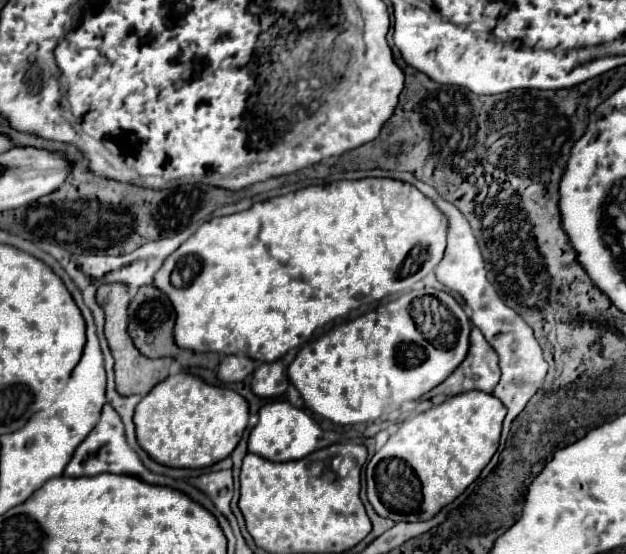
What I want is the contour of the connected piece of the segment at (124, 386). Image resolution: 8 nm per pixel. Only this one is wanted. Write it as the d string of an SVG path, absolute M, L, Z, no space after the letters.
M104 284L98 288L96 292L96 300L100 306L104 306L104 316L106 316L106 324L104 324L104 334L106 334L106 340L108 340L108 346L110 346L110 352L112 352L112 358L114 358L114 370L116 370L116 390L122 392L124 396L132 396L132 394L140 394L140 396L146 396L146 392L150 392L156 384L160 384L162 380L168 378L170 374L170 366L172 366L172 358L158 358L158 360L150 360L146 356L142 356L128 332L126 332L126 326L128 326L128 304L130 304L130 298L132 298L132 292L124 286L124 284Z

